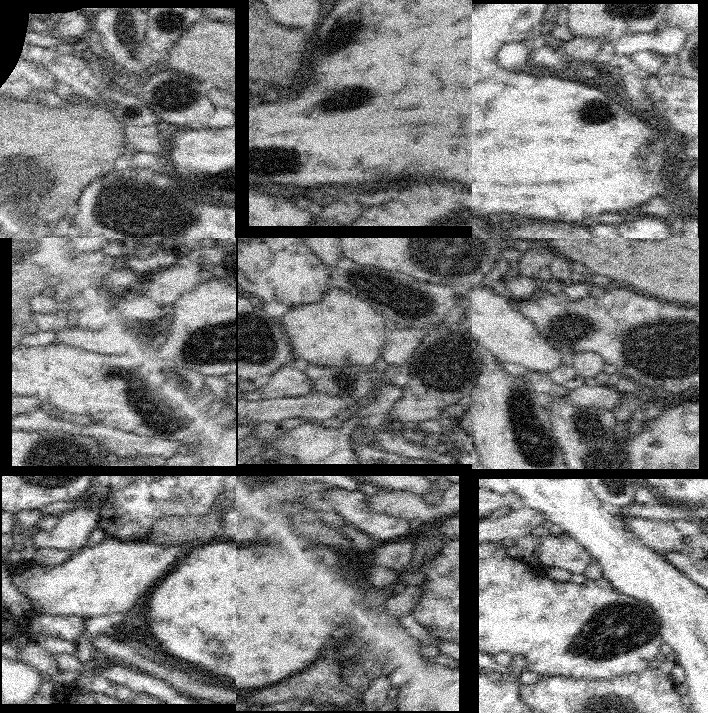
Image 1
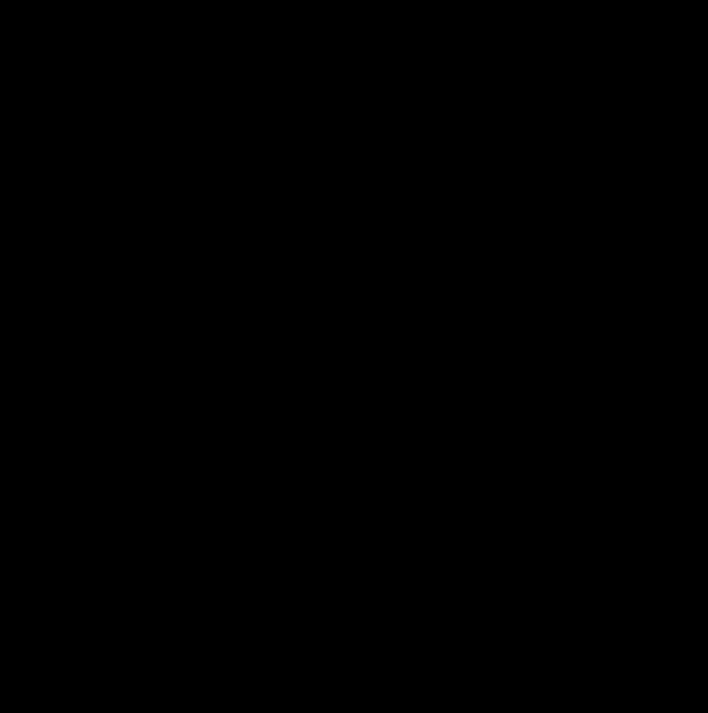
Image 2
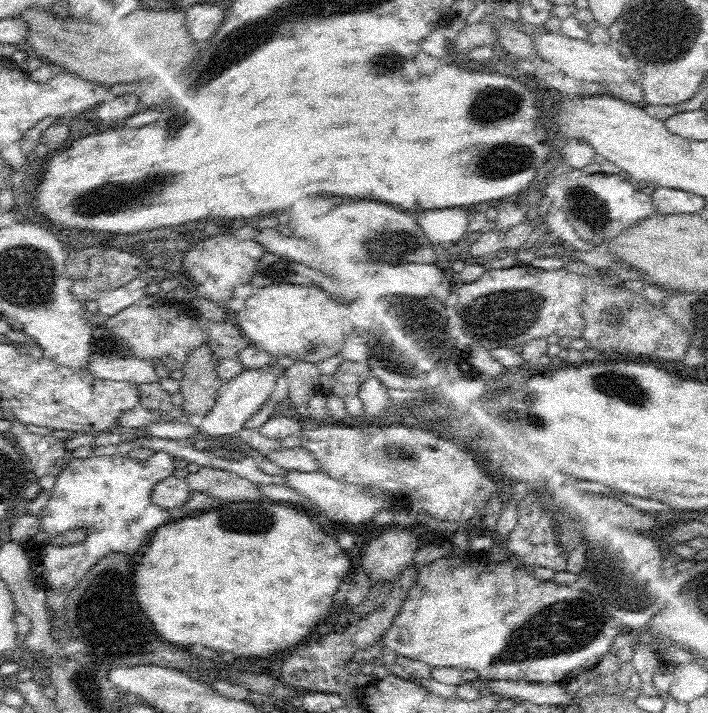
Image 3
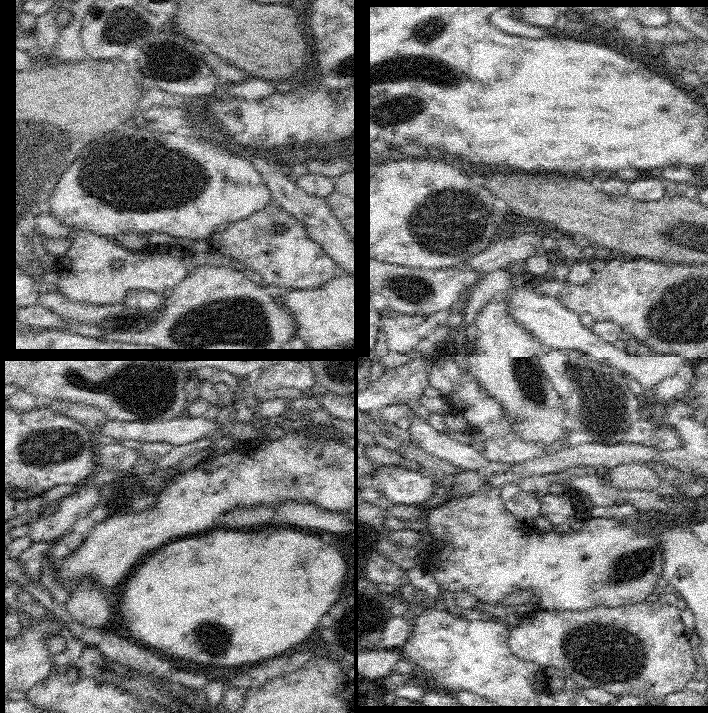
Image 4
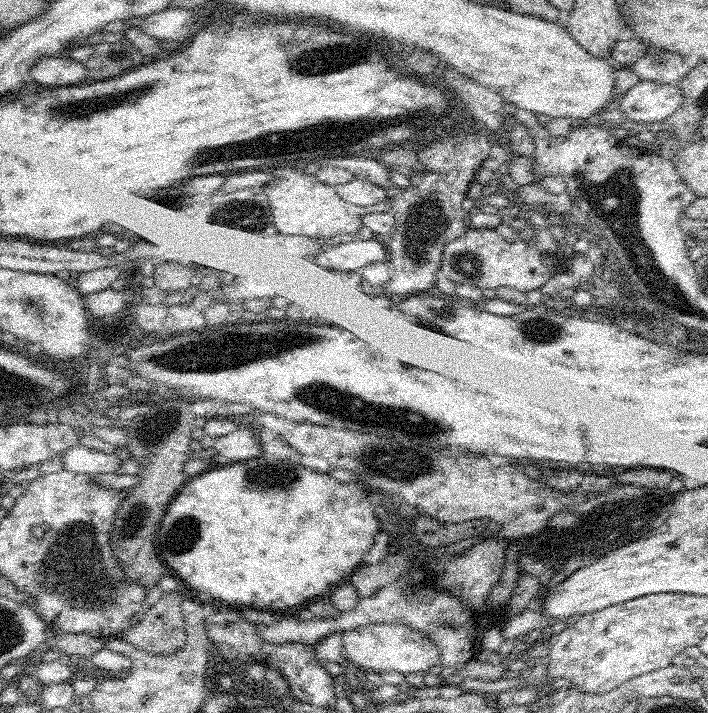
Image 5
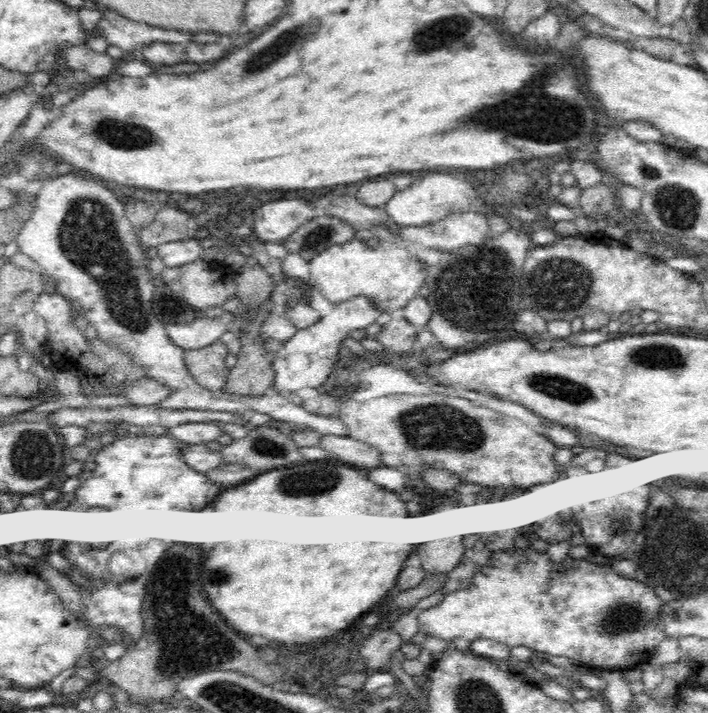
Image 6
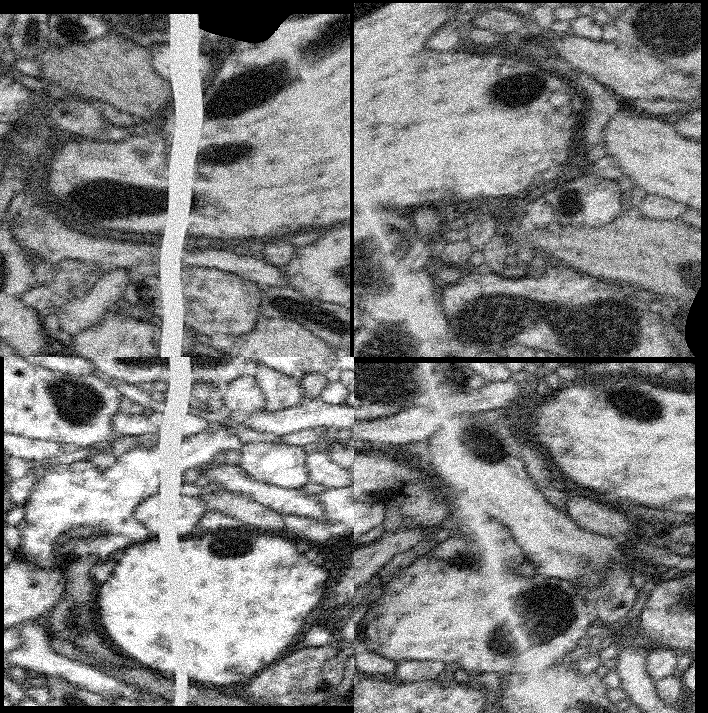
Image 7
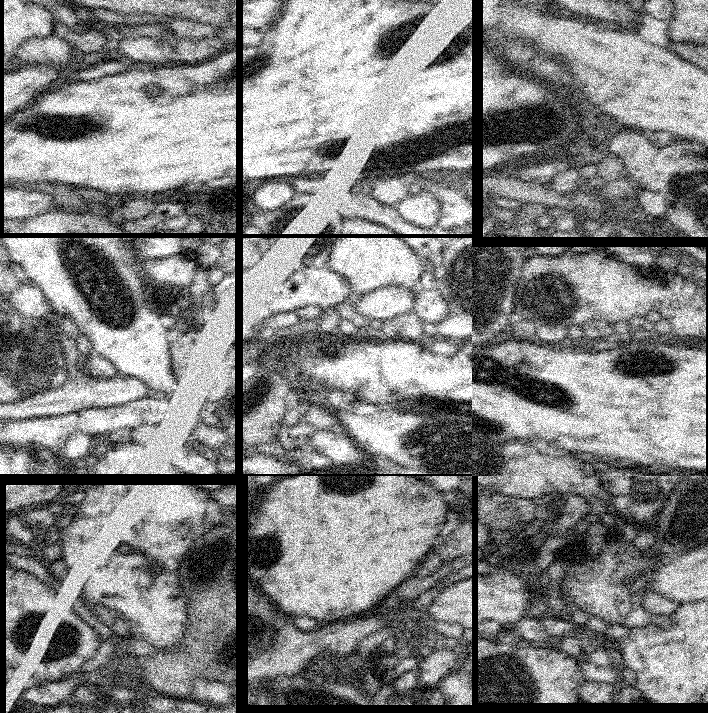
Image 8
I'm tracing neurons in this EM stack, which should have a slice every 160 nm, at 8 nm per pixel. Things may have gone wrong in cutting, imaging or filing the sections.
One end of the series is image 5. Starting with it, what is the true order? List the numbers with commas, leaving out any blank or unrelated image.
5, 8, 6, 3, 7, 1, 4

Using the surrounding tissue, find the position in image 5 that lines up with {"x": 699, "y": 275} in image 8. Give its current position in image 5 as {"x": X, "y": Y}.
{"x": 607, "y": 248}

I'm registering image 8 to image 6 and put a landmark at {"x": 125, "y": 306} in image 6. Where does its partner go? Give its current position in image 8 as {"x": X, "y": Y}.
{"x": 114, "y": 303}

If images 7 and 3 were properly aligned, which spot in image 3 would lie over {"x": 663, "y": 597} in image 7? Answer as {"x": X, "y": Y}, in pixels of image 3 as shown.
{"x": 691, "y": 591}

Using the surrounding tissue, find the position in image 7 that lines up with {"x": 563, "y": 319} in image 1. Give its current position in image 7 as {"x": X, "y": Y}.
{"x": 496, "y": 308}

